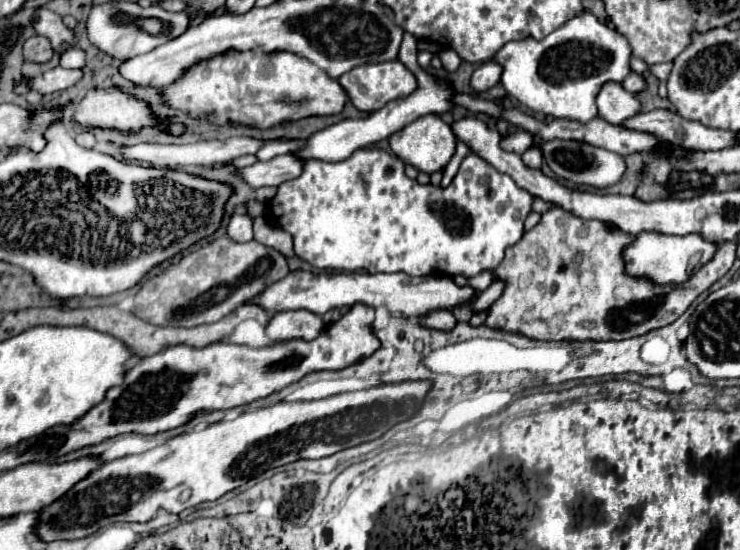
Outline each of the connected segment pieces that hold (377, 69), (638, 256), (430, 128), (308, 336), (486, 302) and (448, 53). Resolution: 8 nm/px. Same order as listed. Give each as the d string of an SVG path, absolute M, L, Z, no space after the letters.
M380 62L380 64L362 64L346 72L342 78L338 78L338 84L348 94L348 100L362 112L374 112L380 110L384 104L388 104L394 98L404 98L414 90L414 74L400 62Z
M640 232L640 234L634 234L634 238L622 250L624 272L632 278L648 278L658 286L684 284L706 262L714 258L716 250L718 250L718 244L704 240L700 234L668 236L662 232Z
M428 114L428 116L422 116L414 122L410 122L408 126L404 126L402 130L394 132L390 138L390 148L392 152L402 158L404 162L410 162L412 166L416 166L418 170L422 172L436 172L436 170L442 170L448 160L452 158L454 154L454 148L456 148L456 138L454 138L454 132L450 130L448 124L442 122L440 116L436 114Z
M284 310L276 312L266 326L266 334L274 342L286 340L314 340L324 330L324 320L318 314L310 314L308 310Z
M494 280L484 292L480 292L478 302L474 302L474 310L486 310L486 308L490 308L500 298L500 294L504 292L504 286L506 286L504 280Z
M444 48L444 50L440 50L440 60L442 60L442 64L444 64L444 68L448 70L448 72L454 72L456 68L458 68L458 64L462 62L462 59L452 48Z

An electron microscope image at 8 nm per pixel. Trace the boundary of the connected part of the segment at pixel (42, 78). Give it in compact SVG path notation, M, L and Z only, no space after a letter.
M56 66L56 68L40 74L40 76L34 76L32 88L42 92L42 94L54 94L54 92L76 86L82 80L82 76L84 76L82 70L68 70L68 68Z

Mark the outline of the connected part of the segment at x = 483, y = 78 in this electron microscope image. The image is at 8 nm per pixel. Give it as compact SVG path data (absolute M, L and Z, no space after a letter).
M490 60L490 62L484 62L484 64L472 74L470 84L472 84L474 90L482 92L482 90L488 90L488 88L492 88L494 84L498 84L500 78L502 78L502 66Z

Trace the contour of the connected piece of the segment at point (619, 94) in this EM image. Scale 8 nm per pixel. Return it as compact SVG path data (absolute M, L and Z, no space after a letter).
M610 82L610 86L602 86L602 94L598 94L598 116L608 120L610 124L624 124L628 118L636 116L642 110L636 94L626 92L622 86Z

